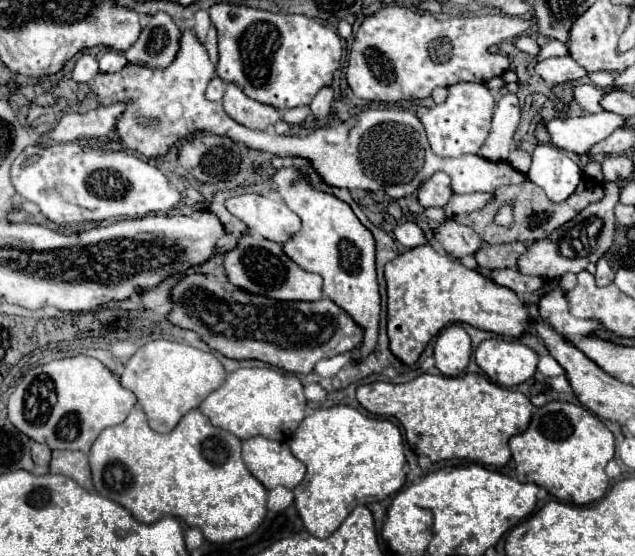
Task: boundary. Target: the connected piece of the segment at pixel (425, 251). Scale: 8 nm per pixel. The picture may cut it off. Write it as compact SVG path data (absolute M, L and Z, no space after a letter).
M430 243L418 245L414 249L408 249L400 257L392 259L384 267L386 277L386 293L388 293L388 339L390 339L390 351L402 365L412 365L418 361L420 353L428 345L428 341L444 329L448 323L468 323L476 329L492 331L496 335L504 337L522 337L530 325L530 305L520 299L512 289L496 285L490 277L480 275L475 268L478 266L473 255L466 256L460 261L438 253Z

